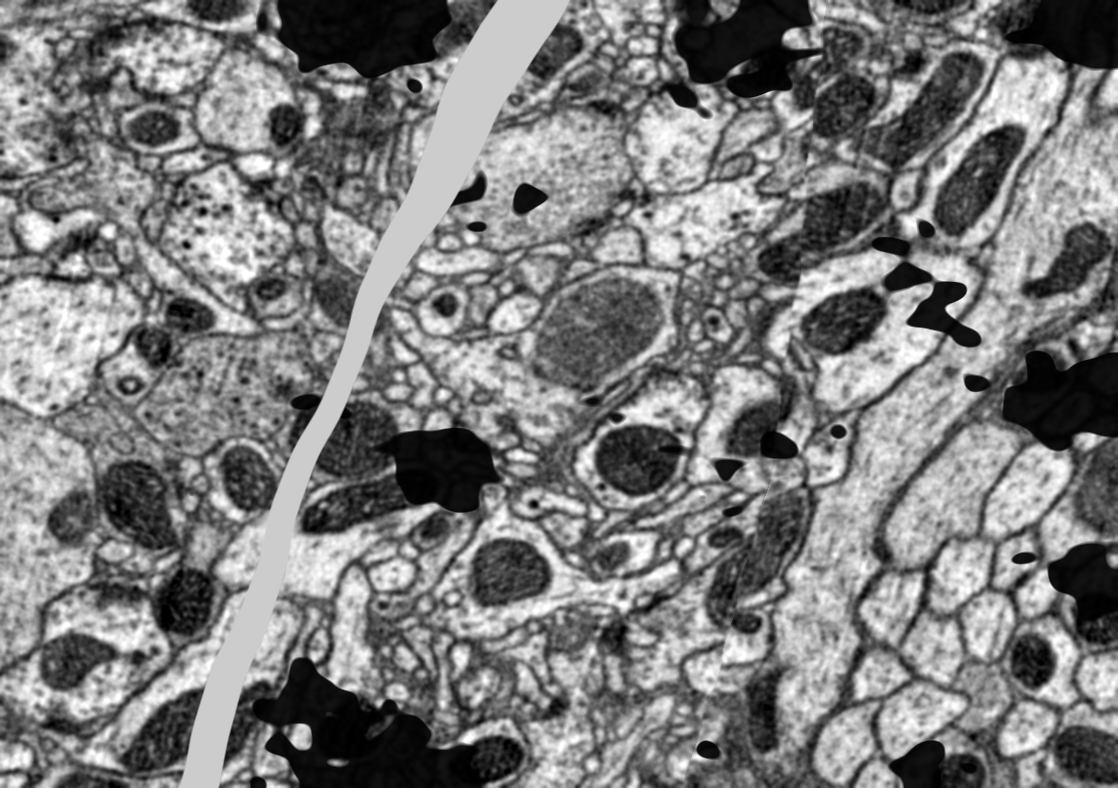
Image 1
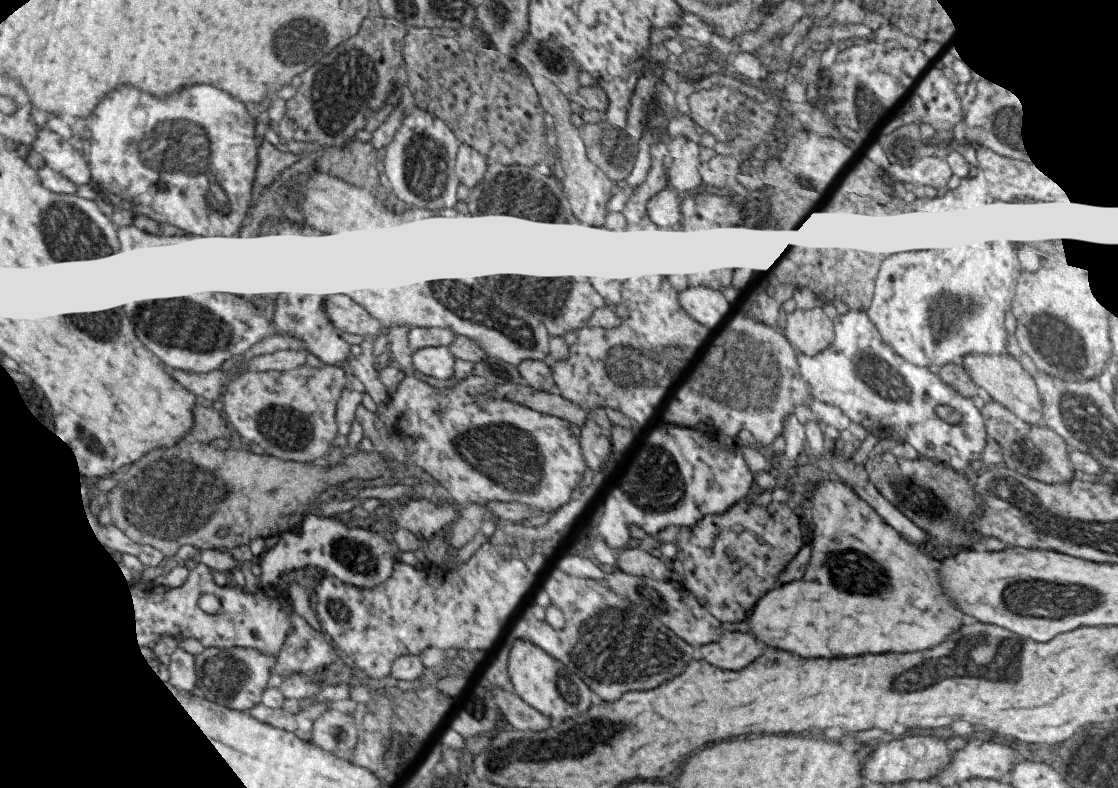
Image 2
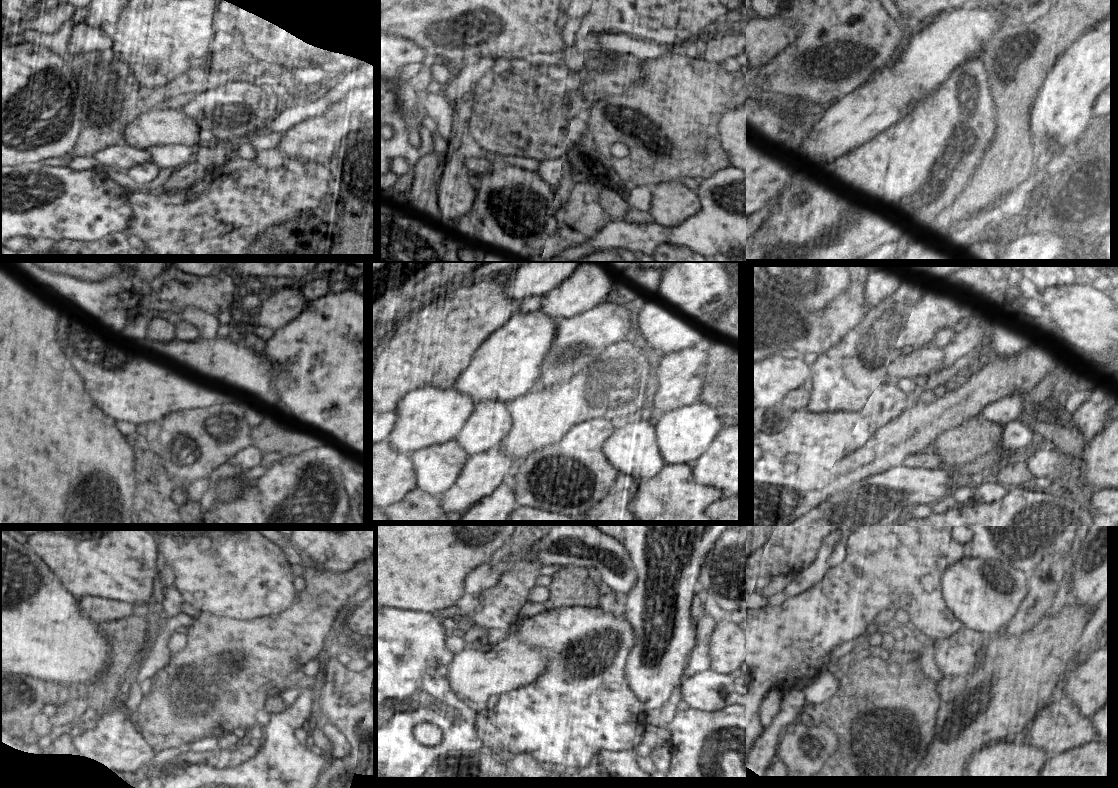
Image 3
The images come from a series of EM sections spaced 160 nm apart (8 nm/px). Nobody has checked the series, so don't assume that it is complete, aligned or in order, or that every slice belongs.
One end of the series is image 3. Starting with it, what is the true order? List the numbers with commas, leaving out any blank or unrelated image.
3, 2, 1

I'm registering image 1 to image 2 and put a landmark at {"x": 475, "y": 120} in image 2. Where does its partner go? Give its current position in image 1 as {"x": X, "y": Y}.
{"x": 238, "y": 416}

